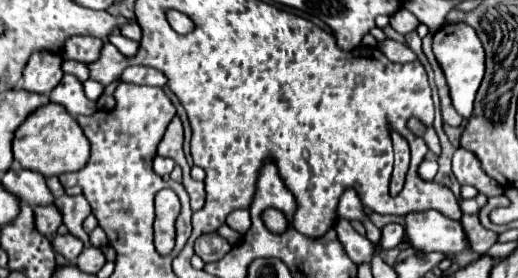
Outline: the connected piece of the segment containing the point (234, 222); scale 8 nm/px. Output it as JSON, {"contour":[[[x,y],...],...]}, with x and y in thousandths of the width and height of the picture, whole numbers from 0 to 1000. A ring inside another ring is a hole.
{"contour":[[[471,748],[452,755],[448,770],[440,770],[436,806],[440,806],[444,820],[452,820],[456,835],[471,842],[471,835],[479,827],[479,813],[483,813],[483,770],[479,770],[479,755],[471,755]]]}

